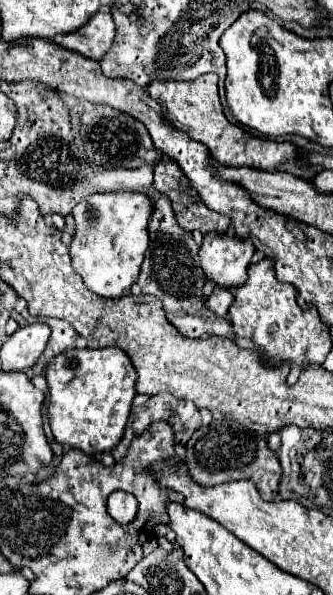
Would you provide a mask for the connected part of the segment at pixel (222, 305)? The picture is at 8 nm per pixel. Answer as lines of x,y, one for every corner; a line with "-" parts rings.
218,286
218,288
210,294
208,304
212,304
212,306
214,306
214,310
216,310
216,314
218,314
218,316
224,316
224,314
228,312
228,308
230,308
232,300
234,300
232,292
230,292
228,288
220,288
220,286

